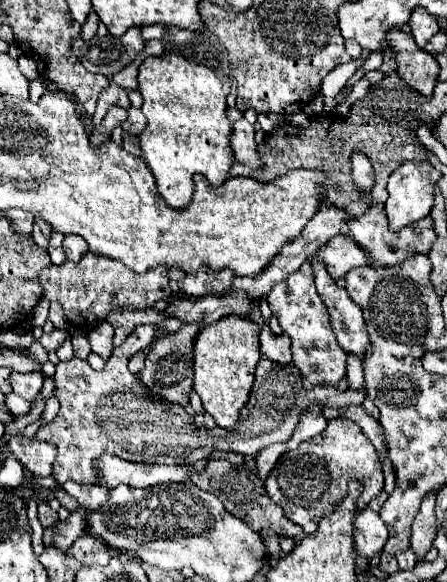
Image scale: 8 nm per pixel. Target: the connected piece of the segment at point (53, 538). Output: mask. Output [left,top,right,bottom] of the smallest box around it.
[43,508,87,550]

